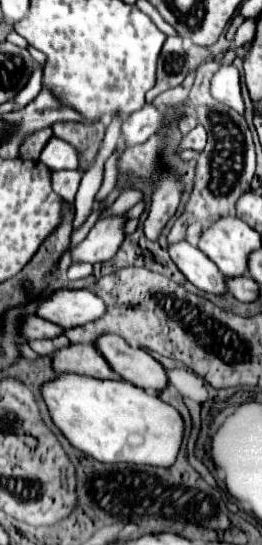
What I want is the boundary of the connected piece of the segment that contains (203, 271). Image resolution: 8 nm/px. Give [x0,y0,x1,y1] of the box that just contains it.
[167,239,227,295]

